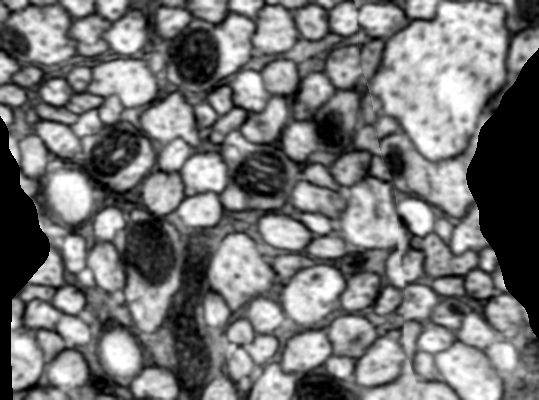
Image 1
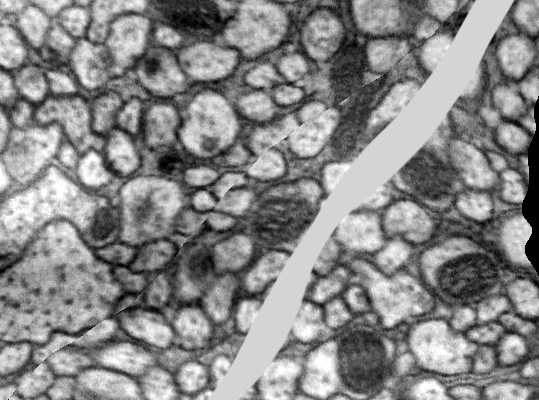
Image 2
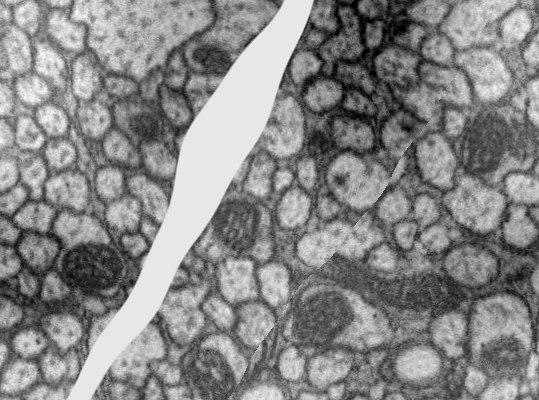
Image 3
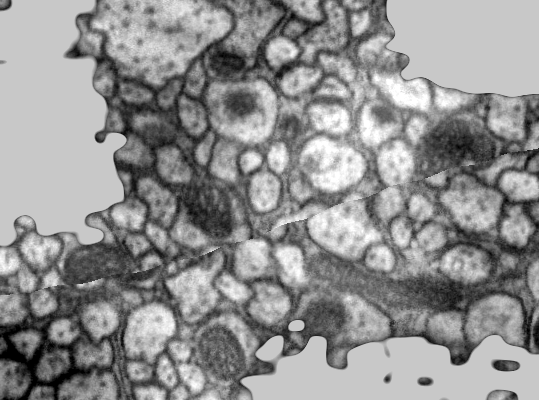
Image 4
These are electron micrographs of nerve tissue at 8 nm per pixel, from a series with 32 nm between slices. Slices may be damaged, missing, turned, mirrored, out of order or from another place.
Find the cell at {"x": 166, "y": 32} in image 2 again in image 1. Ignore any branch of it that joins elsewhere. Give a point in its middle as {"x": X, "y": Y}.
{"x": 341, "y": 367}

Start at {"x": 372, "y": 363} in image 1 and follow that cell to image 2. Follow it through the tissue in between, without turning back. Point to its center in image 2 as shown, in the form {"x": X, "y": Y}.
{"x": 130, "y": 35}

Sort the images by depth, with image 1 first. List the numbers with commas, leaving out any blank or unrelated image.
1, 3, 2, 4

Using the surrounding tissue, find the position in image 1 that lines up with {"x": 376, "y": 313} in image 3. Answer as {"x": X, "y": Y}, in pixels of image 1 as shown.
{"x": 163, "y": 310}

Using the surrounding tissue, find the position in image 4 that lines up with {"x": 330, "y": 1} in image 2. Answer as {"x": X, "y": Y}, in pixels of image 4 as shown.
{"x": 500, "y": 271}

